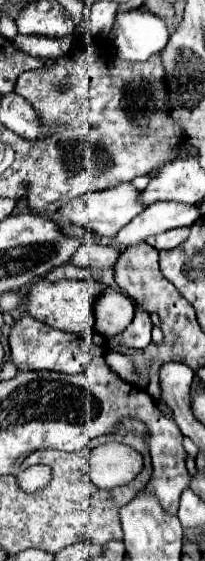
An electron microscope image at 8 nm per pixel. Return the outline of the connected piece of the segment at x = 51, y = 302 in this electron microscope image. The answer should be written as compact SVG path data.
M90 277L90 279L62 279L56 283L50 283L46 279L40 279L38 283L34 283L34 287L30 289L30 293L26 295L28 307L26 311L32 313L32 317L52 325L54 329L62 329L62 331L69 331L70 333L88 333L90 339L94 335L94 305L98 301L98 297L104 293L106 283Z

